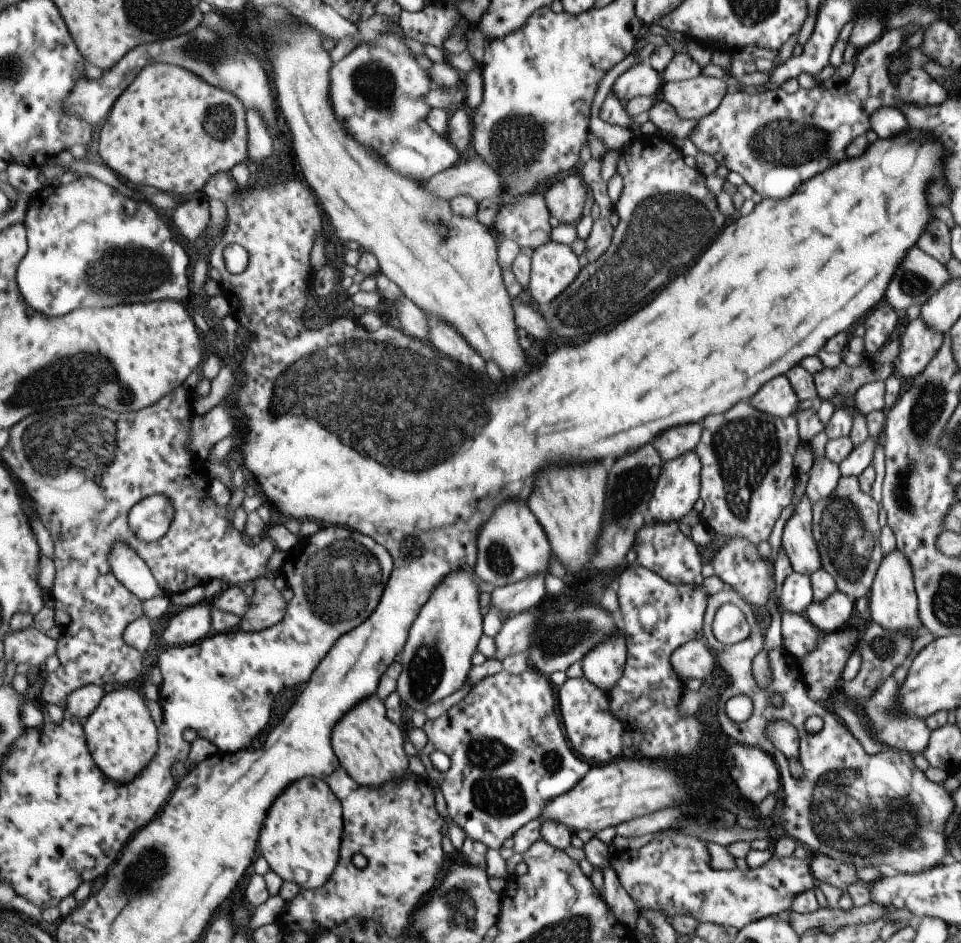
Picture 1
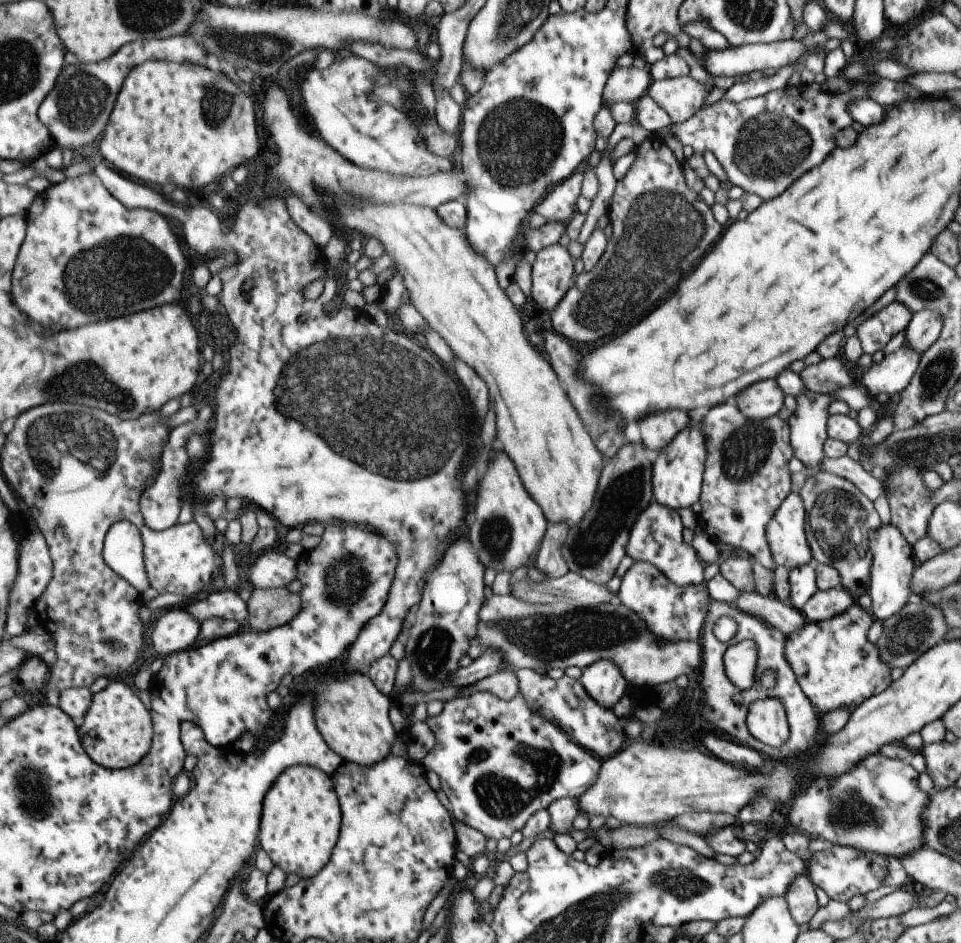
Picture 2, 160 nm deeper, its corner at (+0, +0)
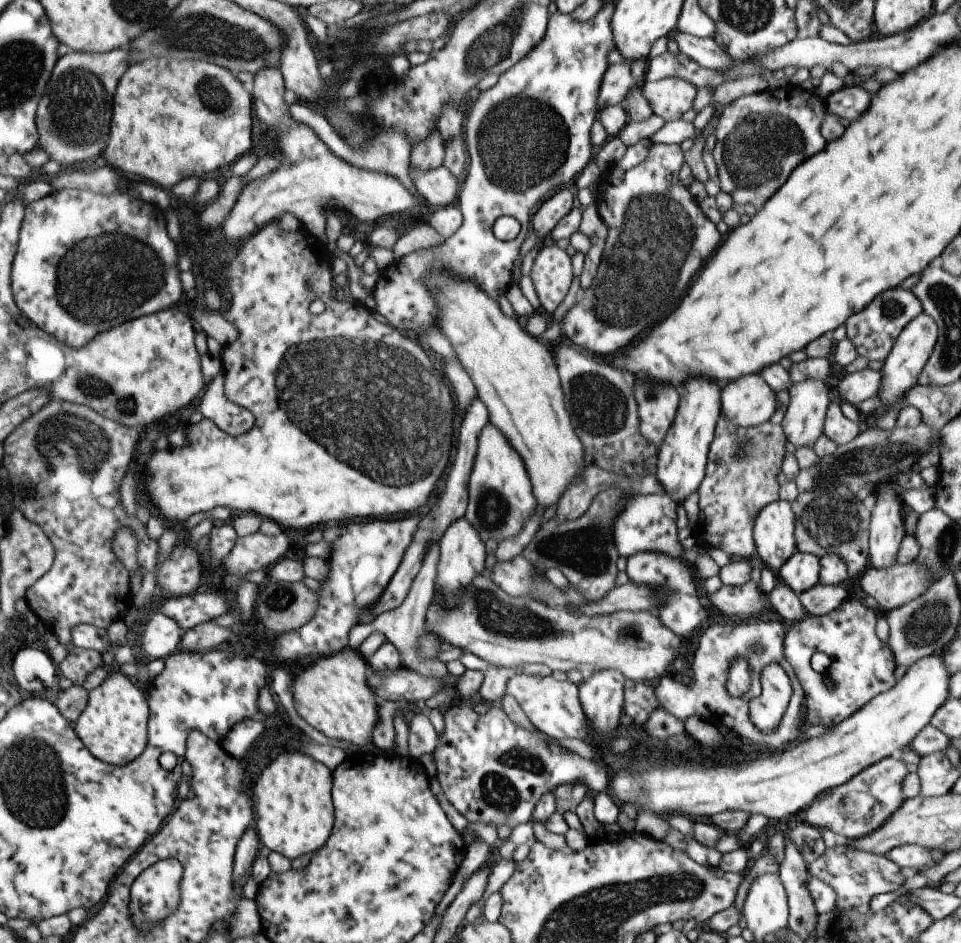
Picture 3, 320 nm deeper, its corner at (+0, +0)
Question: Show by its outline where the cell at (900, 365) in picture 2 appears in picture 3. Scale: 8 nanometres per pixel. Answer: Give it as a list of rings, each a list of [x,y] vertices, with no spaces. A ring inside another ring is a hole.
[[[869,367],[853,374],[846,374],[841,380],[832,382],[838,391],[838,401],[851,406],[857,406],[860,402],[876,396],[879,384],[881,372],[875,372]]]

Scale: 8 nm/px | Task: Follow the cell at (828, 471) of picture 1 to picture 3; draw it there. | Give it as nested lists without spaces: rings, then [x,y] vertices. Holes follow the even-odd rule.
[[[807,378],[788,387],[789,403],[781,420],[786,442],[795,448],[812,448],[823,430],[829,407],[827,385],[821,380]]]

